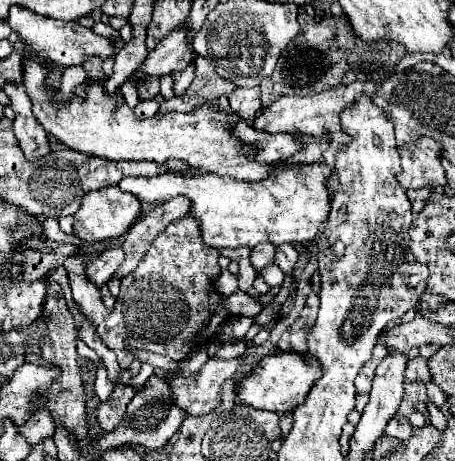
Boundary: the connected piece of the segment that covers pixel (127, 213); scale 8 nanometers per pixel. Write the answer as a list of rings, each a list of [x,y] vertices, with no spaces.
[[[106,187],[100,191],[92,191],[84,195],[82,207],[74,213],[74,235],[78,235],[84,243],[98,243],[106,239],[122,237],[132,223],[142,213],[142,205],[132,193],[122,193],[118,187]]]

